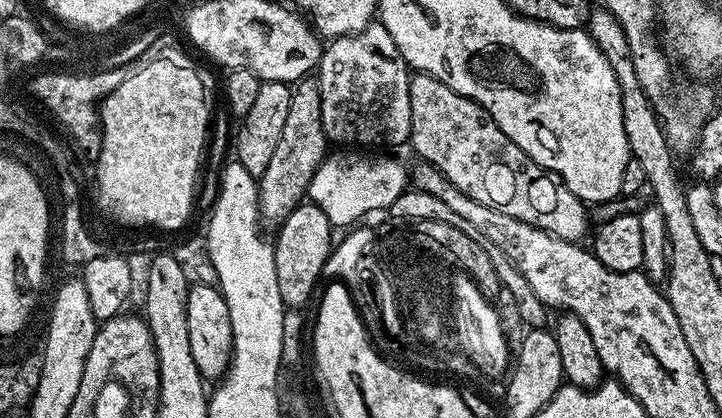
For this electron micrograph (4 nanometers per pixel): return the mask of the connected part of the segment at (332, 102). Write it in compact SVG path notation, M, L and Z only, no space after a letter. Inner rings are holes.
M378 22L367 24L360 32L349 36L337 36L332 44L323 49L318 65L318 79L322 94L322 126L329 141L336 146L355 146L360 150L396 150L399 144L409 143L410 126L410 90L408 81L410 69L404 63L394 38Z

